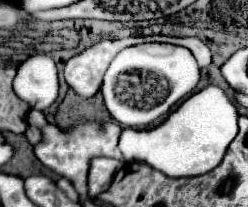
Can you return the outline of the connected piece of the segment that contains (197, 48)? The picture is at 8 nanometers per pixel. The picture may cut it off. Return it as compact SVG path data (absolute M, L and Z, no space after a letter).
M156 36L156 42L168 42L168 44L178 44L178 46L188 48L188 50L194 54L194 58L198 60L200 68L206 68L206 66L210 66L210 62L212 62L210 48L208 48L200 38L170 38L170 36Z

